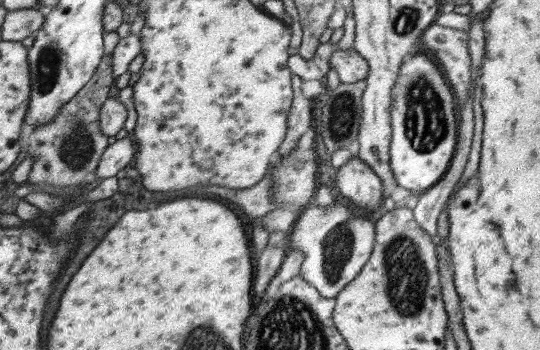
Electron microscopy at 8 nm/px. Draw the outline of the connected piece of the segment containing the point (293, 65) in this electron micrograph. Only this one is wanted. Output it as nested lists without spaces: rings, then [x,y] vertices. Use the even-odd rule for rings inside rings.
[[[325,43],[319,45],[311,59],[306,60],[301,54],[289,56],[288,66],[292,74],[304,81],[326,78],[330,70],[330,57],[335,53],[336,45]]]

